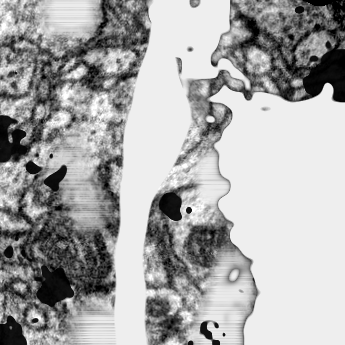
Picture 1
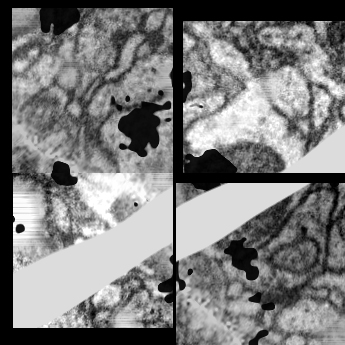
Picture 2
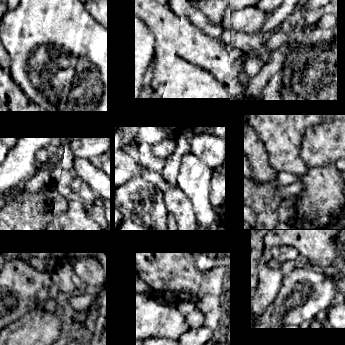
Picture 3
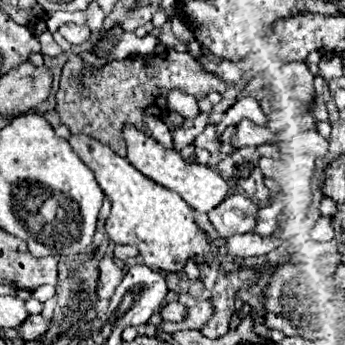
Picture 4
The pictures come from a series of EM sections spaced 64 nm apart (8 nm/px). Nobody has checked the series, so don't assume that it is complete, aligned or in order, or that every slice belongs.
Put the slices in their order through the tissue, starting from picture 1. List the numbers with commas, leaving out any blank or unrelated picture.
1, 2, 3, 4

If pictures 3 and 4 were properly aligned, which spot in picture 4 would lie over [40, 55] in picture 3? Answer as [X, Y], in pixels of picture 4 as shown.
[19, 186]

